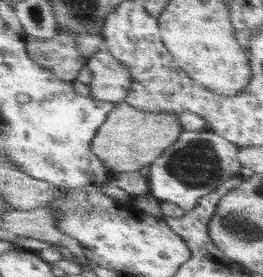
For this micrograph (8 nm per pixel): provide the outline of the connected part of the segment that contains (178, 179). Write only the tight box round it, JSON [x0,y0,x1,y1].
[147,130,242,211]

